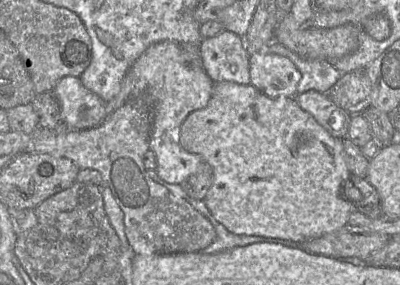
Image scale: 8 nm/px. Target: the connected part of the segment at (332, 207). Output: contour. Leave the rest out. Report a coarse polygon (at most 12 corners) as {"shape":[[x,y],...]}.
{"shape":[[214,83],[182,126],[231,233],[348,224],[342,139],[294,97]]}

